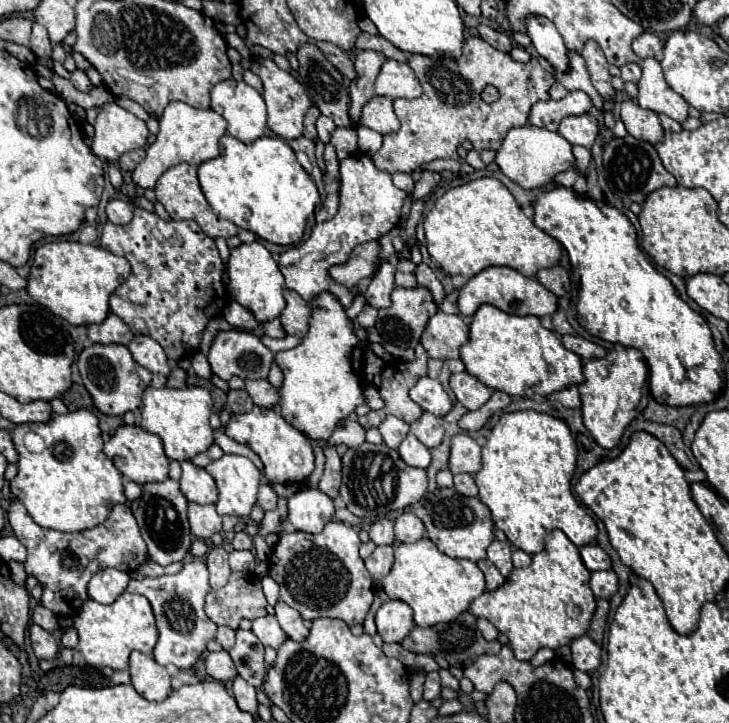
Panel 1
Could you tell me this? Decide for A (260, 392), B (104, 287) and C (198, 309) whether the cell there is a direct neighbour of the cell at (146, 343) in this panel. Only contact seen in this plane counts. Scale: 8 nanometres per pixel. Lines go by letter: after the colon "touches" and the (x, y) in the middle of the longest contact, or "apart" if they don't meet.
A: apart
B: apart
C: touches (158, 343)

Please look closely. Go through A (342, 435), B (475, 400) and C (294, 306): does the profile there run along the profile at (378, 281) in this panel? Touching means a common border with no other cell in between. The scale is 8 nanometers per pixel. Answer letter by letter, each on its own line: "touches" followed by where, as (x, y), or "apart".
A: apart
B: apart
C: apart

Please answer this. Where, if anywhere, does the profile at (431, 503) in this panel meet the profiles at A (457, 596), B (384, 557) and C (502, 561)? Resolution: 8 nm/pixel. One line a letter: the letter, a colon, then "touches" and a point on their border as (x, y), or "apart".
A: touches (446, 554)
B: apart
C: touches (487, 547)

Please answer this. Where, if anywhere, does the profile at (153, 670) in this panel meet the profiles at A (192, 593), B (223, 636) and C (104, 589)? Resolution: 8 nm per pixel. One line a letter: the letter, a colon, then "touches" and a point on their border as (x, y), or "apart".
A: touches (158, 662)
B: apart
C: apart

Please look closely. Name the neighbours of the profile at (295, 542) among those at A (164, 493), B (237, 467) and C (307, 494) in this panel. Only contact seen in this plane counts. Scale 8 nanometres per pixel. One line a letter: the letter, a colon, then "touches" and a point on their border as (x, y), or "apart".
A: apart
B: apart
C: touches (310, 532)

